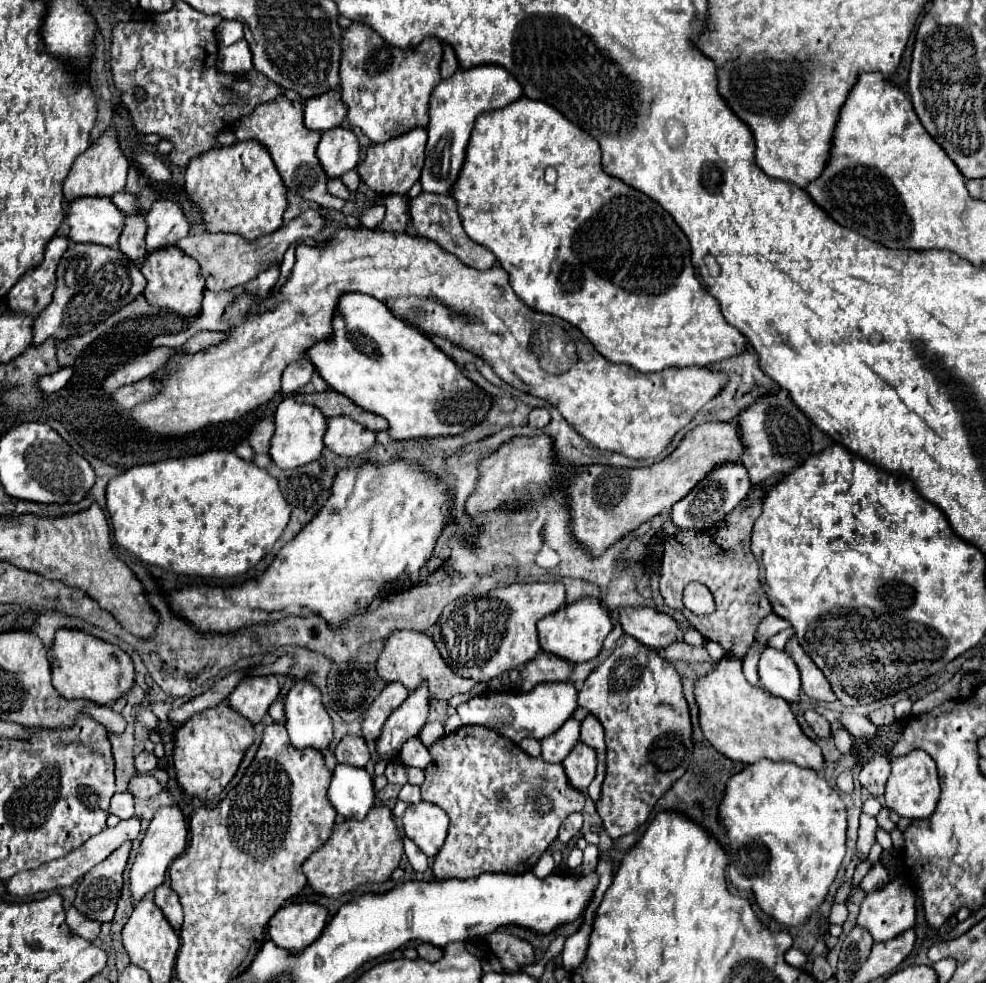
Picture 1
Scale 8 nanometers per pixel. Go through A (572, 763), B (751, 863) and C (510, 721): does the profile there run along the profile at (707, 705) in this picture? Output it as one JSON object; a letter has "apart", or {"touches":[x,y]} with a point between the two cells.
{"A":"apart","B":{"touches":[786,761]},"C":"apart"}

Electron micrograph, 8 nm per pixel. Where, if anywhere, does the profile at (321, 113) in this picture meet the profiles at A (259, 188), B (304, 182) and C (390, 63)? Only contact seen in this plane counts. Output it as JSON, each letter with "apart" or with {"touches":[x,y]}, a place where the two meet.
{"A":"apart","B":{"touches":[305,123]},"C":{"touches":[343,101]}}

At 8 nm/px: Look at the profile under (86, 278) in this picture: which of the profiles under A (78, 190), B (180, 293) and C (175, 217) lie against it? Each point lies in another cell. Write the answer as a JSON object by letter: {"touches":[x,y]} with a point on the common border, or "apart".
{"A":"apart","B":{"touches":[143,276]},"C":"apart"}

